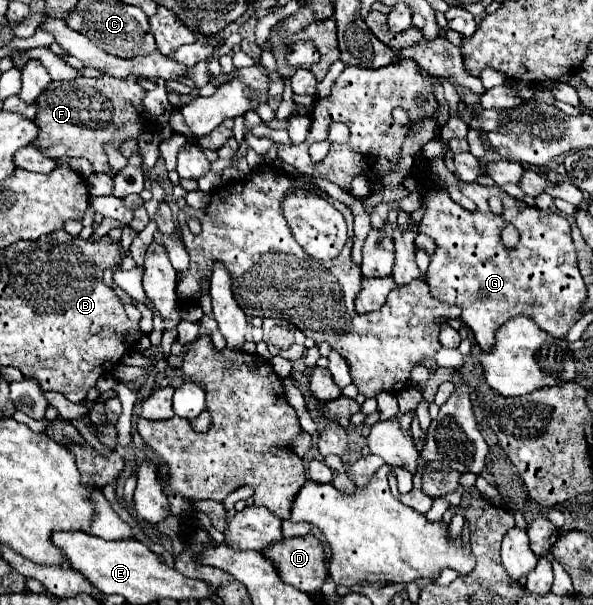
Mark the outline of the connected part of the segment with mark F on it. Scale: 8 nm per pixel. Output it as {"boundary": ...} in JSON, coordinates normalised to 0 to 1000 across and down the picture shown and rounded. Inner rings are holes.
{"boundary":[[[174,126],[174,129],[130,129],[120,136],[83,136],[76,149],[66,155],[62,169],[62,212],[69,221],[62,221],[62,241],[79,261],[99,264],[99,261],[147,261],[157,274],[160,284],[184,284],[180,258],[174,248],[174,238],[191,238],[201,245],[214,228],[234,228],[238,208],[245,208],[245,185],[241,185],[241,165],[245,149],[231,139],[228,126],[214,129],[191,129],[191,126]]]}

